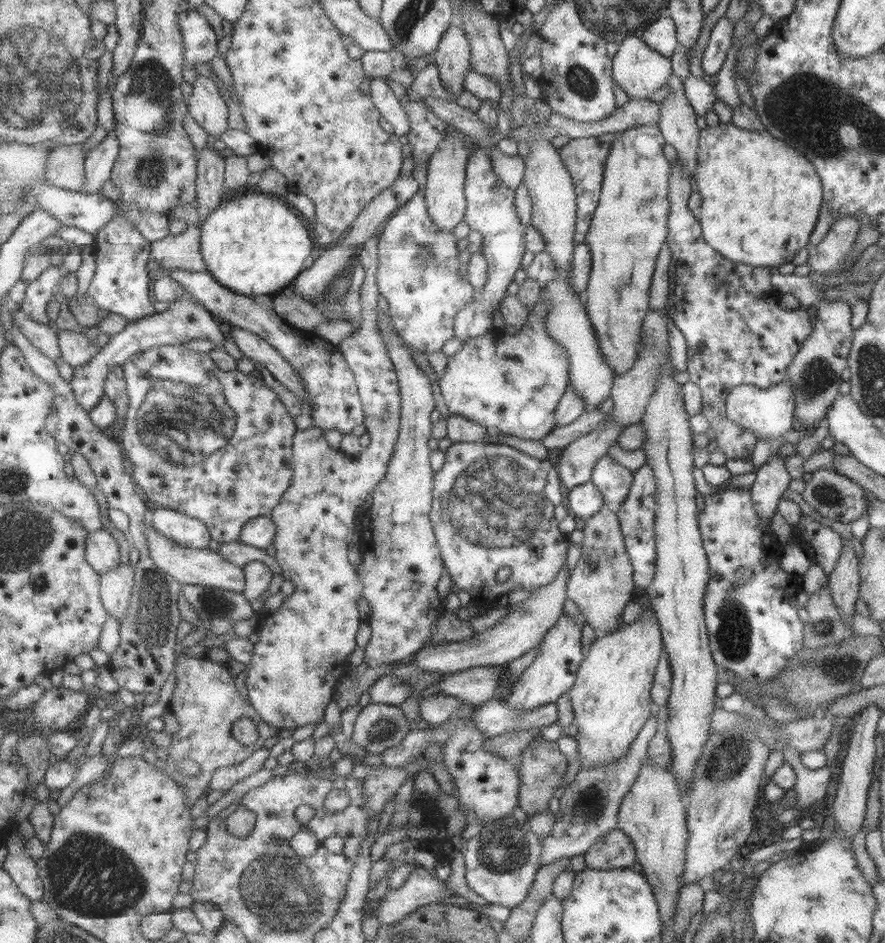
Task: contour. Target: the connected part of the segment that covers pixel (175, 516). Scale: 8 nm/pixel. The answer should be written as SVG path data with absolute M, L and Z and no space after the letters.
M169 507L153 508L153 527L177 543L191 548L208 549L212 533L205 521Z

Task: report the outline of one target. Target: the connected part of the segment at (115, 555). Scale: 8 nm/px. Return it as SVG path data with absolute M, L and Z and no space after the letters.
M106 529L90 531L86 559L98 573L107 573L121 565L119 544Z

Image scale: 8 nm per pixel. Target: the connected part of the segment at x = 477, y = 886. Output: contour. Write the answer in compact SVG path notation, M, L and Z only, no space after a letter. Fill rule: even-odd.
M521 814L487 823L469 842L463 855L468 887L490 904L514 909L529 896L539 868L544 844L531 833Z

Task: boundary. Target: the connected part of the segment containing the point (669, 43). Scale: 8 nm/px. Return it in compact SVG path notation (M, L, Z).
M660 13L640 36L647 47L667 58L673 54L678 45L674 22L666 13Z

